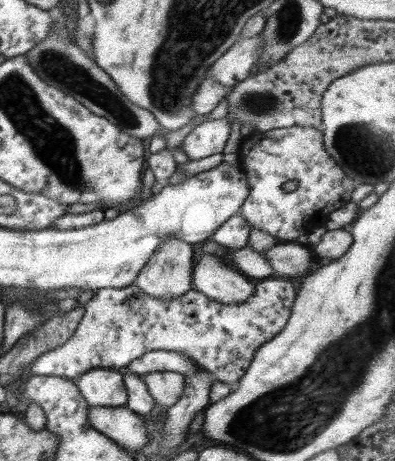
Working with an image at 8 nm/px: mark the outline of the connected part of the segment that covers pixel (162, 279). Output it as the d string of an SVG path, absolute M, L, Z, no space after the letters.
M171 237L171 239L161 241L155 253L151 255L151 259L147 260L145 266L137 274L134 285L139 287L145 294L155 298L171 300L185 294L193 288L193 251L192 245L179 238Z

